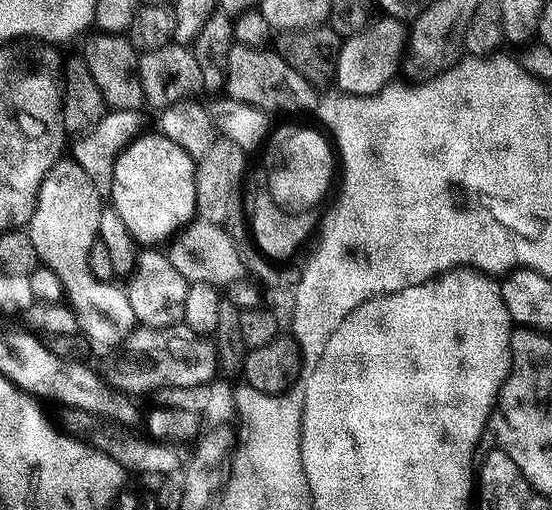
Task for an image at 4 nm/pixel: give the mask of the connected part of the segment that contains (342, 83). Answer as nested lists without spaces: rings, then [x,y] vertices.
[[[387,14],[373,19],[358,34],[347,37],[340,45],[335,87],[351,96],[373,96],[397,79],[408,43],[408,28],[403,19]]]

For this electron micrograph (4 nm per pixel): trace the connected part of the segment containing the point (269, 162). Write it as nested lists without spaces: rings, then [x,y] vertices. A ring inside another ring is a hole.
[[[288,124],[279,128],[269,135],[262,152],[264,168],[268,171],[267,195],[272,196],[282,210],[311,213],[315,204],[323,202],[332,184],[332,171],[338,168],[333,145],[319,127],[299,128],[296,124]]]

